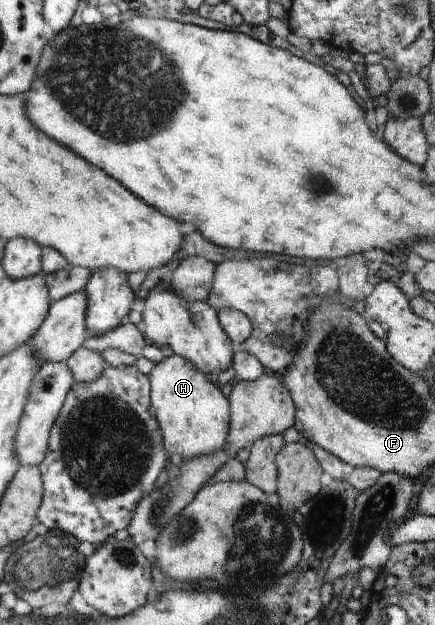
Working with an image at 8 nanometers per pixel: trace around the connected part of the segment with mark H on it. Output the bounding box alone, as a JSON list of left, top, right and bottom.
[149,354,229,458]

